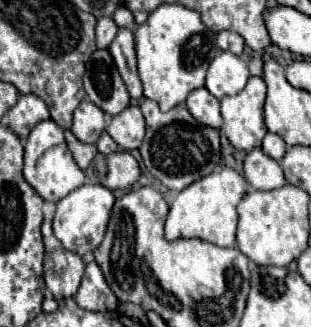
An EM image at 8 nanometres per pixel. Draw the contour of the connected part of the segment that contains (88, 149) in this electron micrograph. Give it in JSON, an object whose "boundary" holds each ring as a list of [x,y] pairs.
{"boundary":[[[65,130],[64,136],[66,144],[68,144],[68,148],[70,148],[70,152],[72,152],[74,160],[76,160],[76,164],[78,164],[82,170],[86,170],[86,168],[90,166],[92,158],[98,154],[96,146],[94,146],[94,144],[82,144],[80,140],[76,140],[76,136],[72,134],[71,130]]]}

